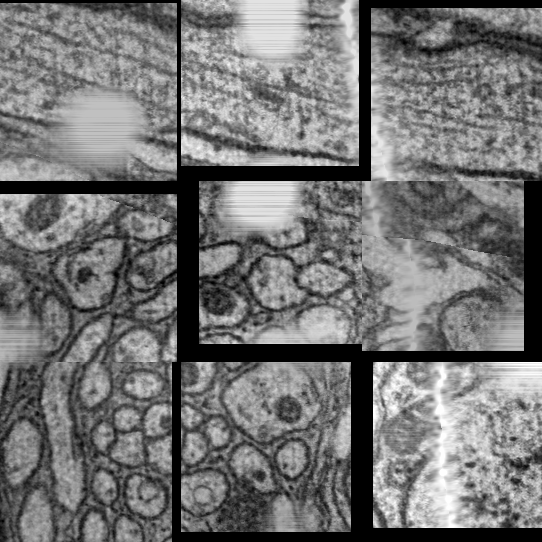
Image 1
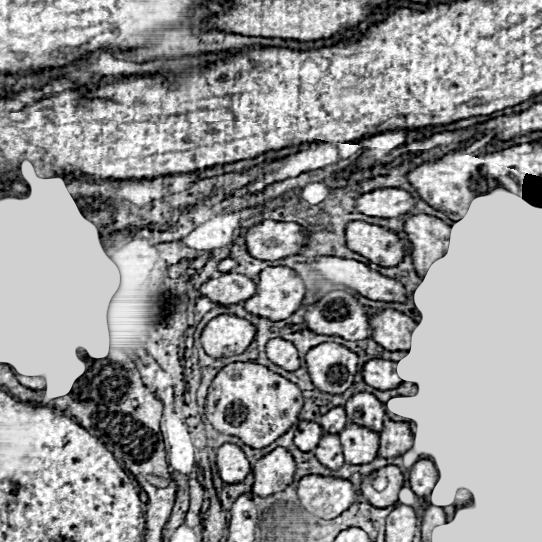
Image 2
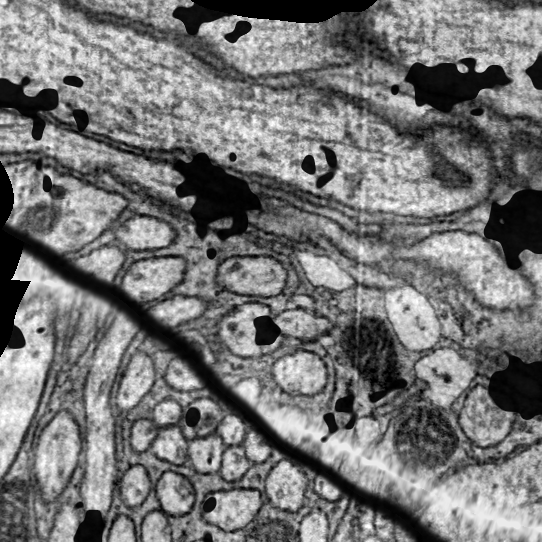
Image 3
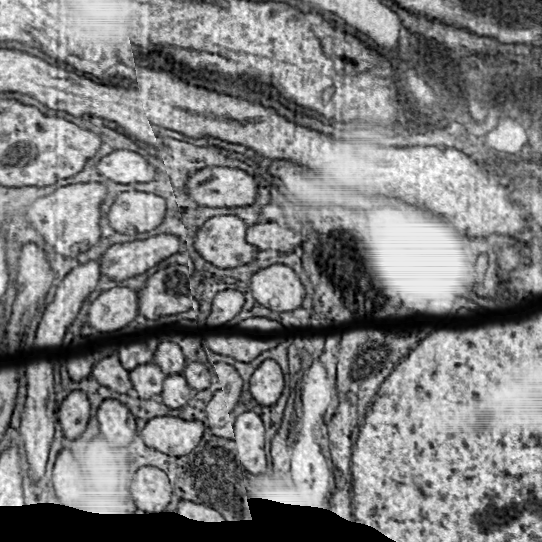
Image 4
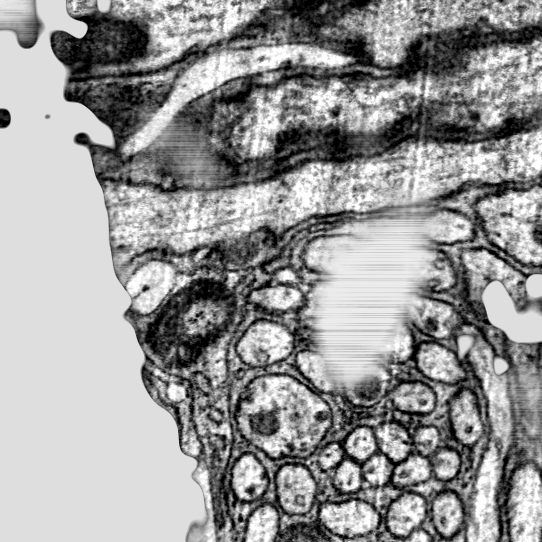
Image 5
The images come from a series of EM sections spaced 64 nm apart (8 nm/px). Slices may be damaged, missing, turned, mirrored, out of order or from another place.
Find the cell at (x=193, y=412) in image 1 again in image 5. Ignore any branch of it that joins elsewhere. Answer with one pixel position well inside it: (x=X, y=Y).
(x=360, y=445)

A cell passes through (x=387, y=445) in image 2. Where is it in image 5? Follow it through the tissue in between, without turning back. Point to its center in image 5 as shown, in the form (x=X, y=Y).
(x=416, y=469)

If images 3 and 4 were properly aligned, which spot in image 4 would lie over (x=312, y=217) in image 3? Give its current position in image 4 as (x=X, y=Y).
(x=288, y=128)

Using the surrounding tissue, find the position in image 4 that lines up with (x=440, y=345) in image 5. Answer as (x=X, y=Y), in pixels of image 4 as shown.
(x=108, y=292)

